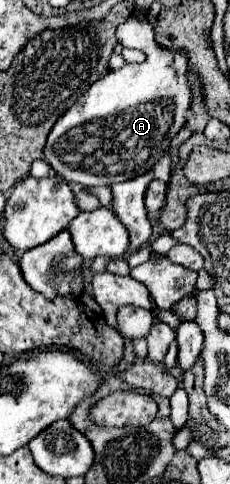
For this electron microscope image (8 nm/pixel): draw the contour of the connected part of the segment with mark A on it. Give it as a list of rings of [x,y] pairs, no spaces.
[[[131,16],[127,22],[123,22],[117,28],[117,38],[145,38],[131,44],[139,44],[139,50],[147,54],[147,60],[143,64],[123,66],[121,70],[109,72],[105,78],[91,84],[91,88],[55,122],[47,136],[43,150],[45,162],[49,162],[61,178],[73,184],[111,186],[115,182],[125,182],[133,176],[151,172],[163,158],[165,148],[187,122],[187,110],[191,108],[193,98],[193,88],[189,82],[189,54],[183,48],[169,50],[157,44],[153,24],[147,22],[145,16]]]

